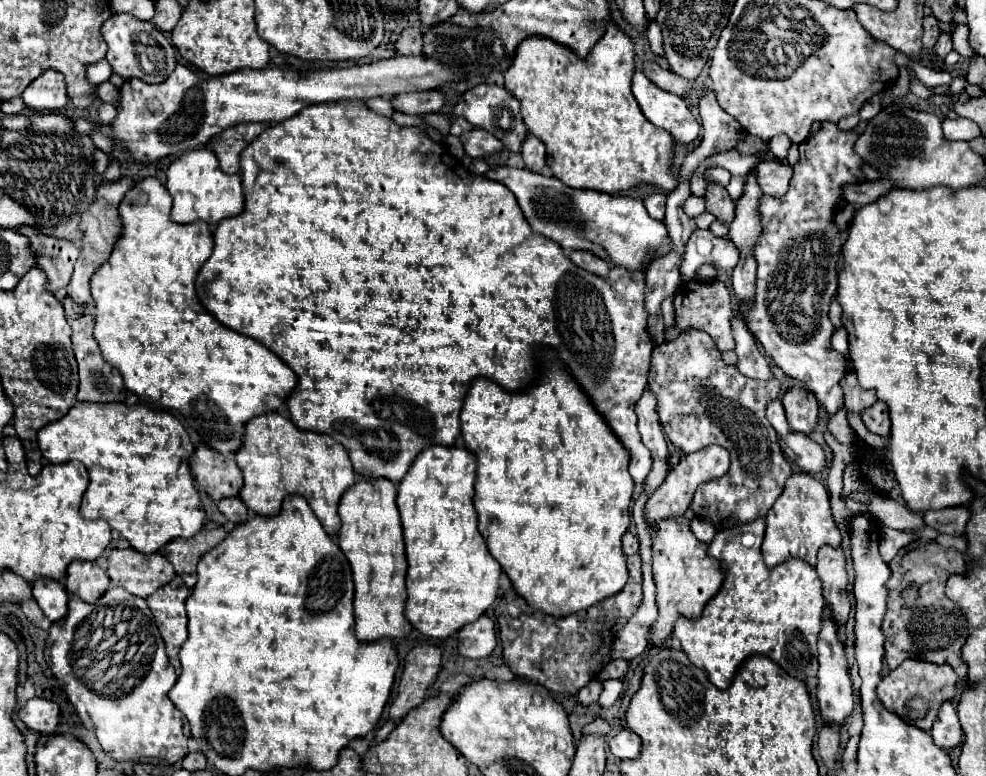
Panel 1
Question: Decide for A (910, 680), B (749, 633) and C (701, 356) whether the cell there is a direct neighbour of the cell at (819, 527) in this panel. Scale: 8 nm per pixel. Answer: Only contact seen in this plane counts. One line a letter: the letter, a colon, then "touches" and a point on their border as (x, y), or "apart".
A: apart
B: touches (784, 561)
C: touches (779, 494)

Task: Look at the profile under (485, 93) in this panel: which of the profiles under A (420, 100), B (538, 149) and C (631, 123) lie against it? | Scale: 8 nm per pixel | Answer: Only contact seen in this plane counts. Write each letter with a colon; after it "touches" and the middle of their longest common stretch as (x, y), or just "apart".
A: touches (429, 113)
B: touches (523, 142)
C: touches (519, 107)

